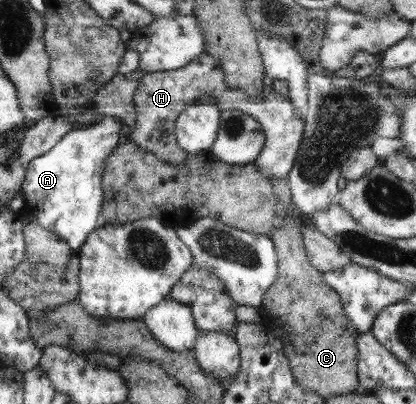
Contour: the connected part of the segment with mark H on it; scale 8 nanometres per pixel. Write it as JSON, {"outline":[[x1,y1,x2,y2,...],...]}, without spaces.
{"outline":[[200,53,192,62,173,71,146,73,140,77,138,88,133,99,137,112,136,124,130,127,131,142,152,152,160,160,180,166,189,157,183,148,180,148,175,137,176,117,188,106,198,101,204,95,212,95,214,89,224,83,225,74,221,62,211,54]]}

